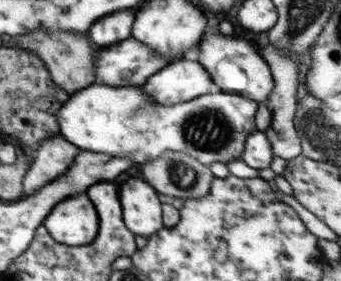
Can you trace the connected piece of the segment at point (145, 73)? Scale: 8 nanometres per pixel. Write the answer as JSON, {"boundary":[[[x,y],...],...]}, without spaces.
{"boundary":[[[129,38],[117,46],[97,50],[94,68],[103,85],[139,86],[169,63],[171,58],[161,58],[145,44]]]}

